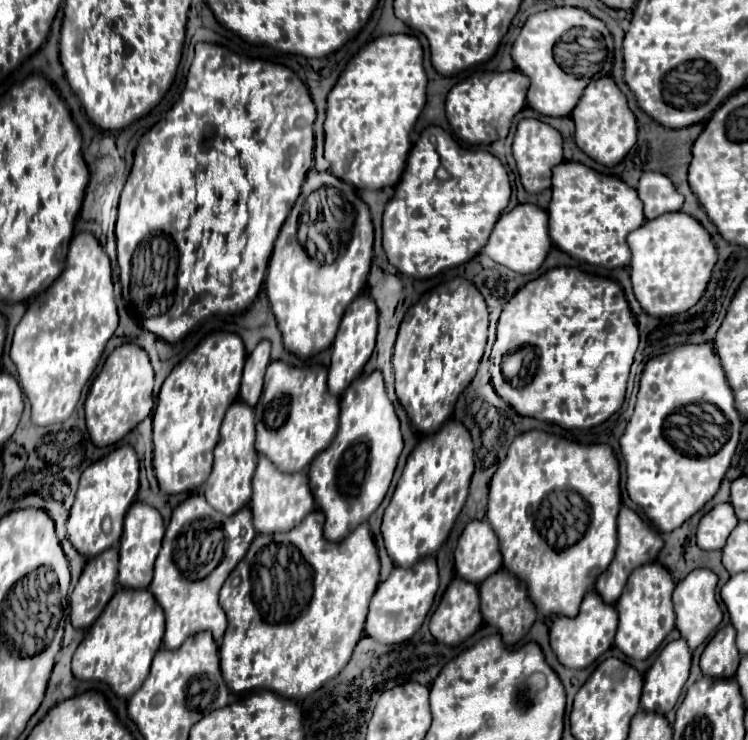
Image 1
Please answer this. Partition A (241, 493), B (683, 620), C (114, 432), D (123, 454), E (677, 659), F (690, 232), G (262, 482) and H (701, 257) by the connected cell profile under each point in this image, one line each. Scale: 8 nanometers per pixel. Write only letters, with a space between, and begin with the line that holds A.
A
B
C
D
E
F H
G

